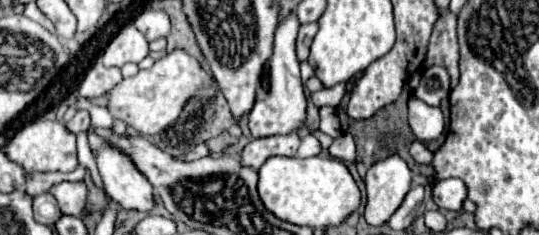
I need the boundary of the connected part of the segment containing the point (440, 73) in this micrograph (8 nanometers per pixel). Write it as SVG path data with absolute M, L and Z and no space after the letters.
M426 67L420 79L420 85L416 87L414 95L424 101L430 107L438 107L442 99L446 99L450 93L450 75L444 67Z

